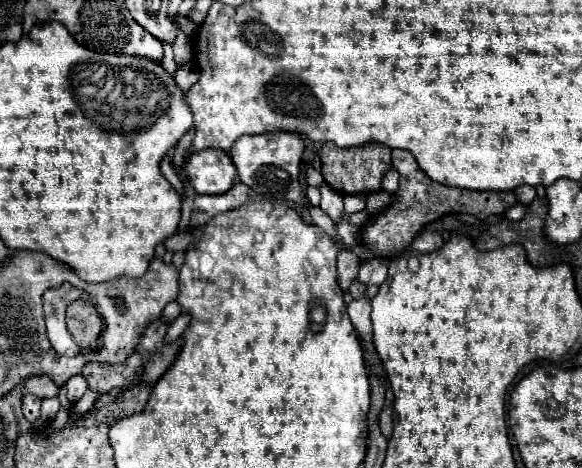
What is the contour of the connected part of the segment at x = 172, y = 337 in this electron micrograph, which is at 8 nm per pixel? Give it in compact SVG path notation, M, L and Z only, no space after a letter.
M181 314L177 320L173 320L171 322L171 326L167 328L167 334L165 334L165 342L175 342L181 334L183 334L183 330L187 328L187 324L189 324L189 316L187 314Z

